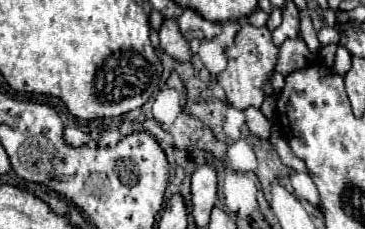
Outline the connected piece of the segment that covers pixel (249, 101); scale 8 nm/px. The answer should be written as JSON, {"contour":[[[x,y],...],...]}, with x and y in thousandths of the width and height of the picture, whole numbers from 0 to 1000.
{"contour":[[[668,109],[641,170],[641,197],[625,205],[625,293],[592,336],[597,362],[608,371],[619,406],[619,441],[647,467],[647,476],[674,476],[674,467],[712,467],[723,441],[723,380],[740,362],[740,336],[751,319],[751,293],[762,275],[762,197],[745,179],[745,135],[734,118],[696,118],[696,109]]]}

